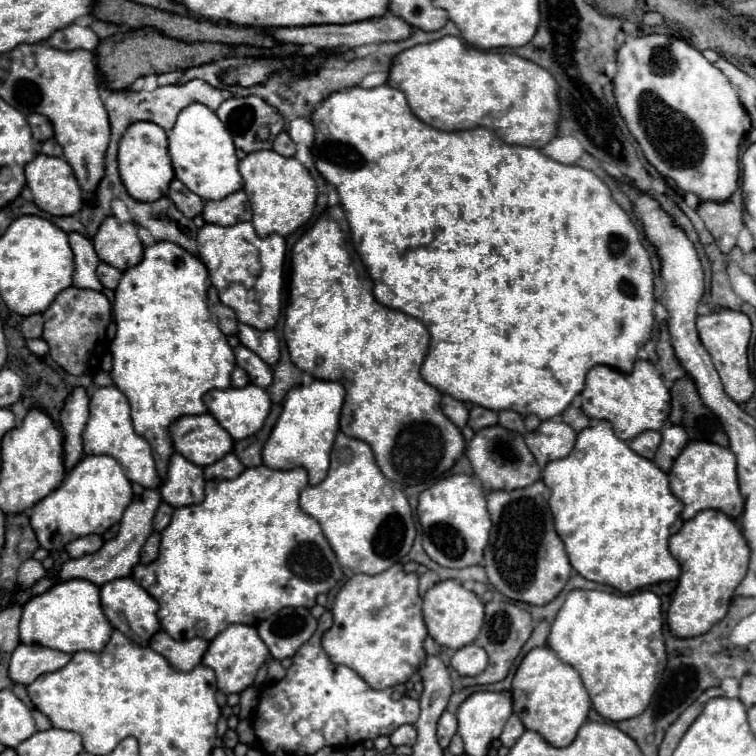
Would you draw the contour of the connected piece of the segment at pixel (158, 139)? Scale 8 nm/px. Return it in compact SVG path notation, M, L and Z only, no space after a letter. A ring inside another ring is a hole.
M135 122L127 128L119 144L119 174L127 192L141 202L155 202L165 196L173 180L173 166L167 152L167 134L153 122Z

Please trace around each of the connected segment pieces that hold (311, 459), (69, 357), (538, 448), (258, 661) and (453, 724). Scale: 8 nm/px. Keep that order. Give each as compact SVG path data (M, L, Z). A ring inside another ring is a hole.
M313 380L309 386L297 386L289 390L283 412L265 442L263 448L263 464L275 470L291 470L305 468L309 472L309 484L317 486L329 470L329 454L339 432L339 414L343 406L345 390L339 382Z
M69 286L55 302L43 312L45 330L43 340L49 344L49 356L69 374L95 374L101 366L101 358L107 354L107 326L111 322L111 302L103 292L83 290Z
M545 420L539 424L537 430L525 434L527 448L541 466L545 466L551 460L565 458L573 450L575 438L577 434L569 424L553 420Z
M231 624L231 626L227 626L221 634L217 634L209 642L209 648L207 648L201 664L203 666L209 666L211 670L215 670L217 684L219 684L219 690L223 694L233 694L233 692L239 694L247 686L253 684L259 668L265 664L267 658L269 658L269 650L267 650L265 642L259 638L255 626Z
M445 710L441 714L439 722L437 722L437 740L439 740L441 748L449 746L449 740L451 740L451 736L455 732L457 732L457 718L455 718L455 714L451 714L451 712Z

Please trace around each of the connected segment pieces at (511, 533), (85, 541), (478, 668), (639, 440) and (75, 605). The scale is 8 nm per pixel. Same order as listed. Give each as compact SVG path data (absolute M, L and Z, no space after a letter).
M535 482L521 490L497 490L487 494L487 510L493 522L485 548L487 578L509 600L533 606L551 602L571 576L571 564L565 546L553 528L553 514L543 492L543 482Z
M83 536L83 538L77 538L77 540L69 542L65 546L65 550L69 552L71 558L81 558L85 554L97 552L101 546L103 546L103 538L101 536Z
M467 644L459 648L451 658L451 668L461 676L479 676L487 668L487 652L477 644Z
M647 430L647 432L639 434L639 436L635 436L635 438L629 442L629 446L631 446L639 456L643 456L643 458L647 458L647 460L653 460L653 456L655 456L655 452L657 452L657 448L659 448L659 442L661 442L661 432Z
M79 578L57 582L47 592L29 598L29 602L23 606L19 624L23 644L41 644L67 654L75 654L79 650L101 652L111 638L111 632L113 626L107 622L101 610L99 586Z

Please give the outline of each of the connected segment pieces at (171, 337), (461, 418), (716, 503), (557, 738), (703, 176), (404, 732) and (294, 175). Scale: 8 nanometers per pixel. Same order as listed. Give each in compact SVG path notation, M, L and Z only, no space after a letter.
M157 242L145 248L143 260L137 266L123 272L123 278L115 290L113 314L117 322L117 334L111 342L111 378L115 386L129 398L135 432L143 436L153 448L161 484L167 478L169 458L175 452L169 426L181 416L205 414L207 406L203 404L203 394L213 388L231 386L235 356L233 348L227 344L227 336L215 322L211 322L211 314L207 308L207 286L209 274L199 258L189 254L185 248L175 246L173 242Z
M443 396L441 400L441 408L443 408L443 414L457 426L457 428L463 428L467 424L467 408L463 402L451 398L451 396Z
M689 442L669 472L671 492L683 502L683 520L691 520L701 510L719 510L729 518L743 514L743 496L737 486L737 460L729 448L713 442Z
M549 646L535 648L523 658L515 672L511 694L513 712L521 718L523 726L541 734L551 746L569 746L591 710L591 700L579 674L563 664Z
M647 34L637 38L625 36L625 42L617 50L617 76L613 78L613 94L629 132L639 142L649 164L653 164L663 178L671 178L679 188L695 192L701 200L713 202L725 202L737 190L737 156L745 134L745 108L727 76L715 68L697 48L667 34Z
M405 724L405 726L399 726L393 734L391 734L391 744L393 746L401 746L401 744L407 744L407 746L413 746L415 744L415 738L417 738L417 732L411 724Z
M257 150L239 162L239 172L245 180L243 190L249 196L252 224L255 232L265 238L267 234L289 236L310 220L317 200L317 186L309 170L295 158L285 158L273 150Z

